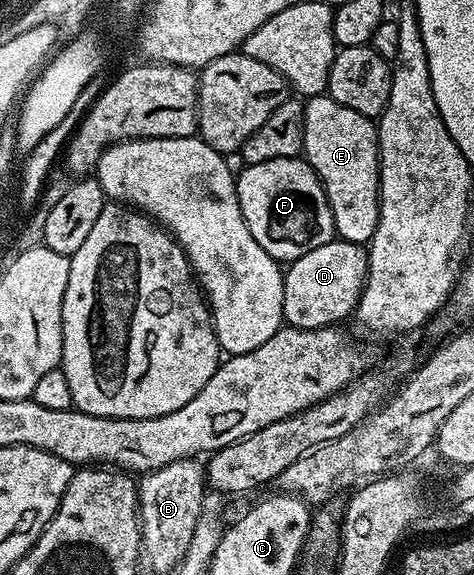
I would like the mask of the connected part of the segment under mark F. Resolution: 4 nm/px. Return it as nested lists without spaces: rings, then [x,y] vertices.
[[[303,157],[266,160],[262,164],[245,165],[243,169],[235,175],[238,204],[250,236],[262,244],[271,258],[287,264],[336,238],[334,216],[324,185]]]

